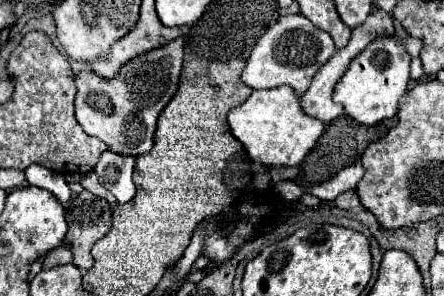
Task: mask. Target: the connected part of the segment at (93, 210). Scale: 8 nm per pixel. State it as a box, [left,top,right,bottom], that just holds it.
[66,189,110,269]

